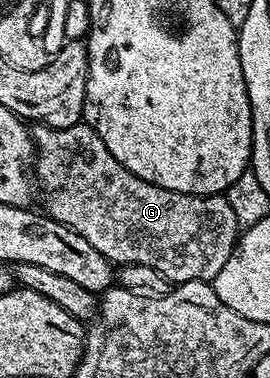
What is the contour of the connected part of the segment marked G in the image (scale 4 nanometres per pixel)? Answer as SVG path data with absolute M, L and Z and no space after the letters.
M84 121L71 125L67 129L37 125L32 128L31 134L35 148L35 179L39 184L40 194L41 191L45 194L46 208L44 207L44 210L47 215L55 222L61 222L64 226L69 227L80 237L86 238L103 257L109 259L110 263L114 265L134 263L135 265L150 266L173 285L190 283L196 279L211 281L217 276L219 269L223 269L223 265L227 265L227 257L231 257L234 246L239 239L239 226L235 219L234 210L231 209L231 205L228 204L224 194L188 195L187 193L175 193L171 189L151 185L147 181L143 181L143 177L135 177L135 173L131 173L131 169L119 165L119 161L115 161L115 157L111 157L111 149L107 149L107 145L103 145L103 137L99 137L97 130Z

